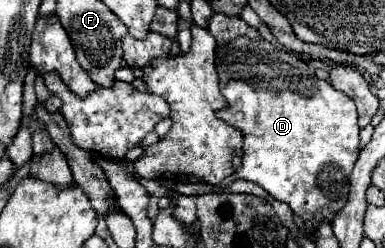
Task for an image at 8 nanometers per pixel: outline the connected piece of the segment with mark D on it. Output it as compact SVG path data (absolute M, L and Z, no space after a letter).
M237 37L217 45L215 69L227 107L215 111L215 115L243 133L243 163L235 177L261 185L271 197L287 203L293 211L313 213L315 207L341 211L347 203L349 175L359 157L357 109L347 95L337 91L331 83L311 75L303 65L299 57L277 49L265 39Z

